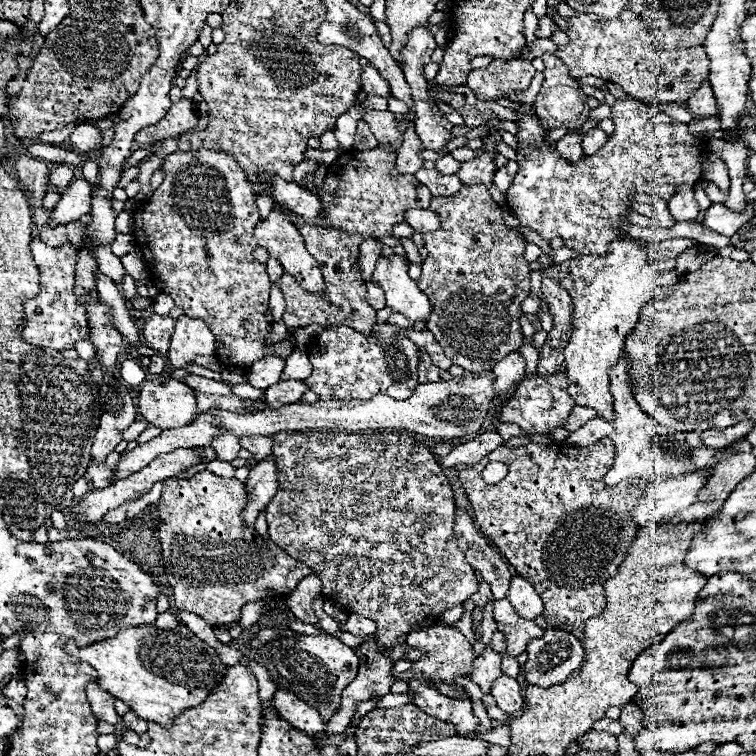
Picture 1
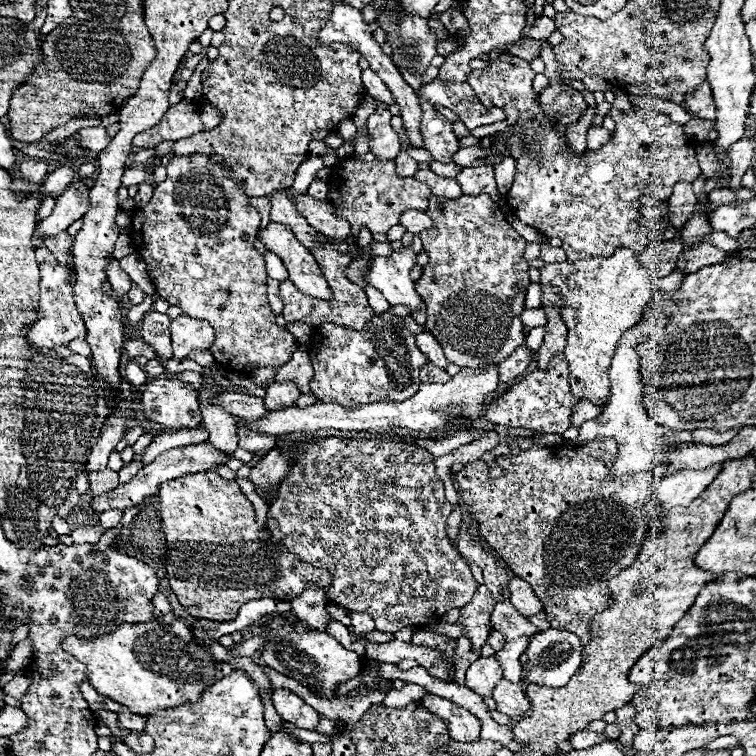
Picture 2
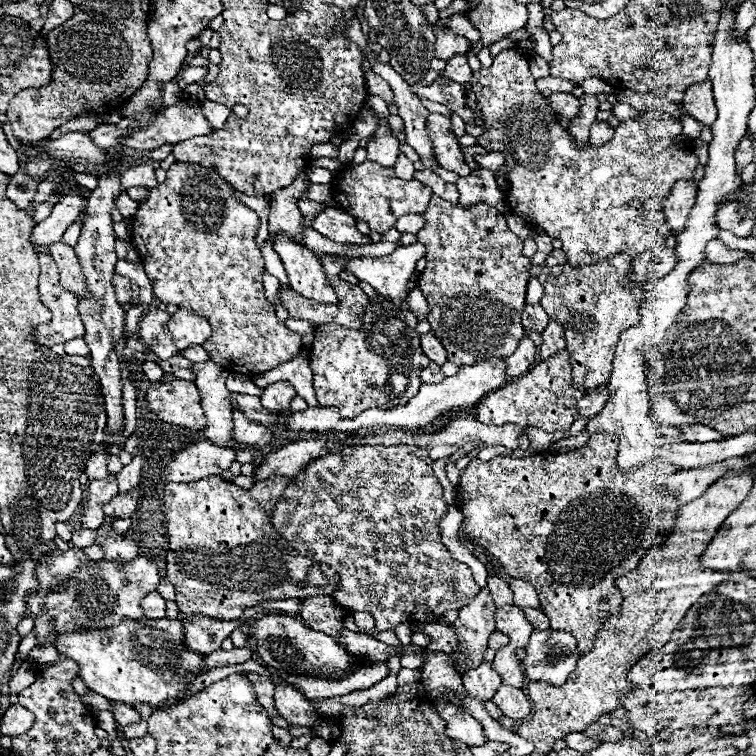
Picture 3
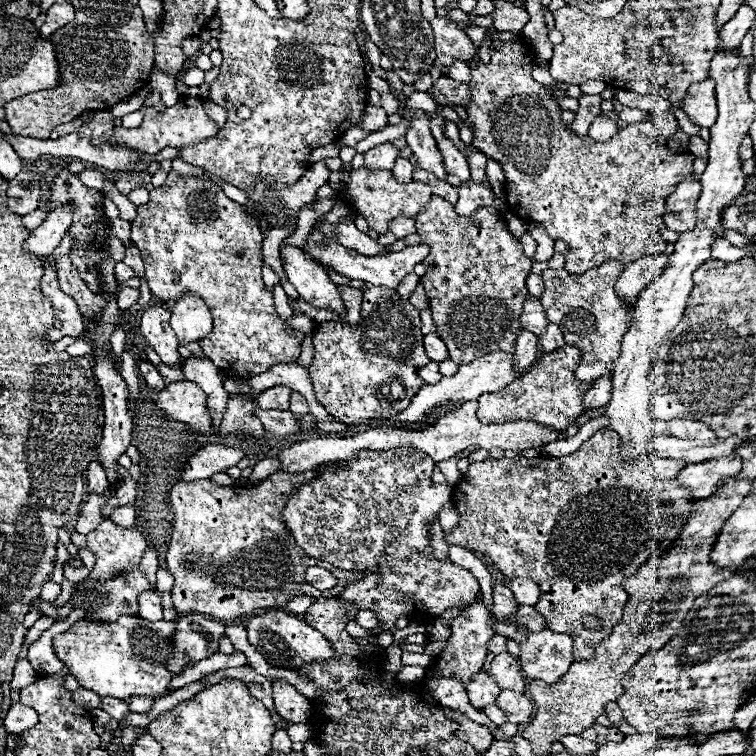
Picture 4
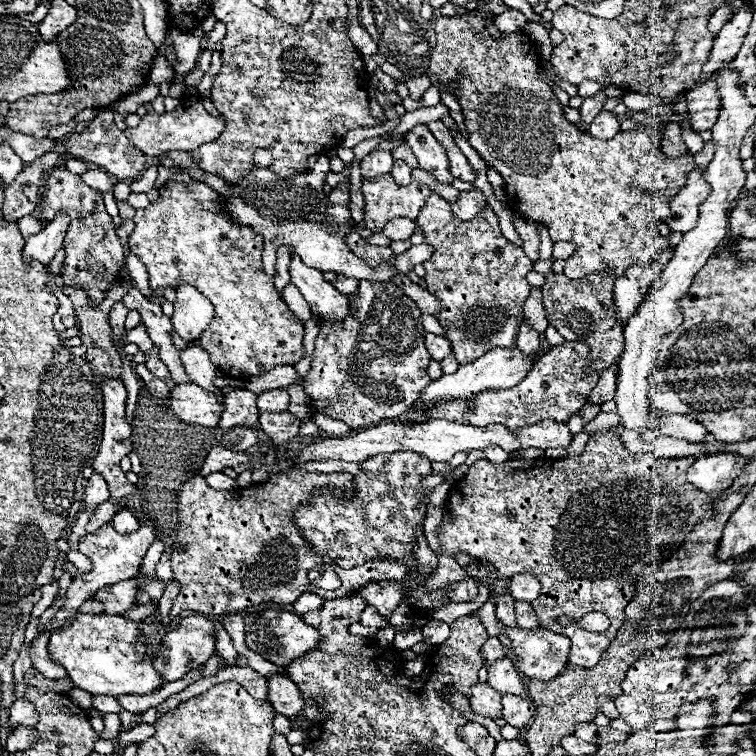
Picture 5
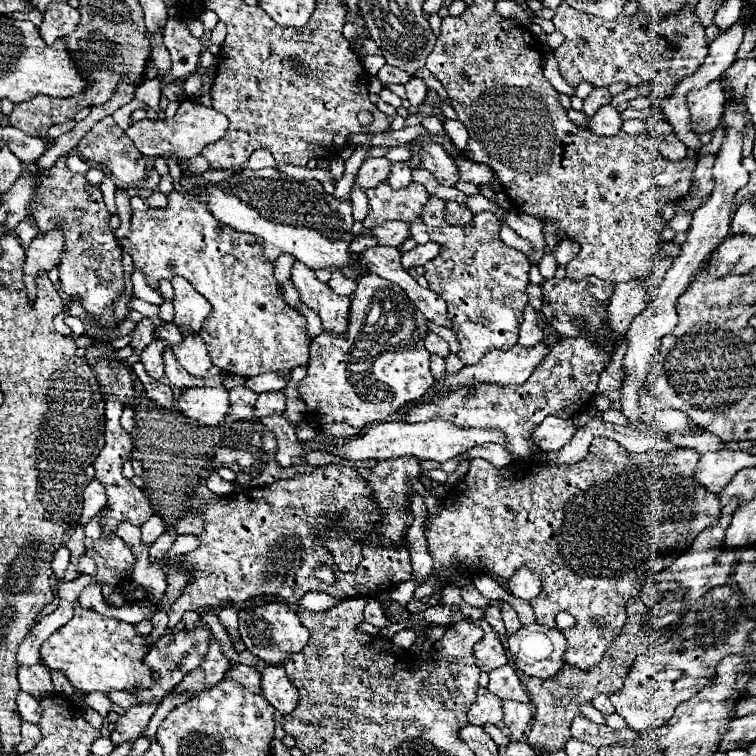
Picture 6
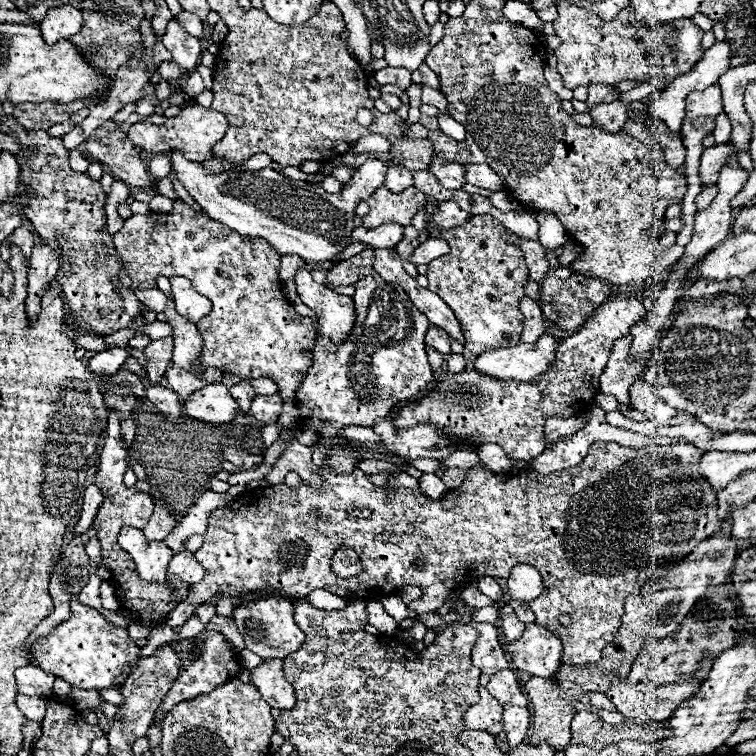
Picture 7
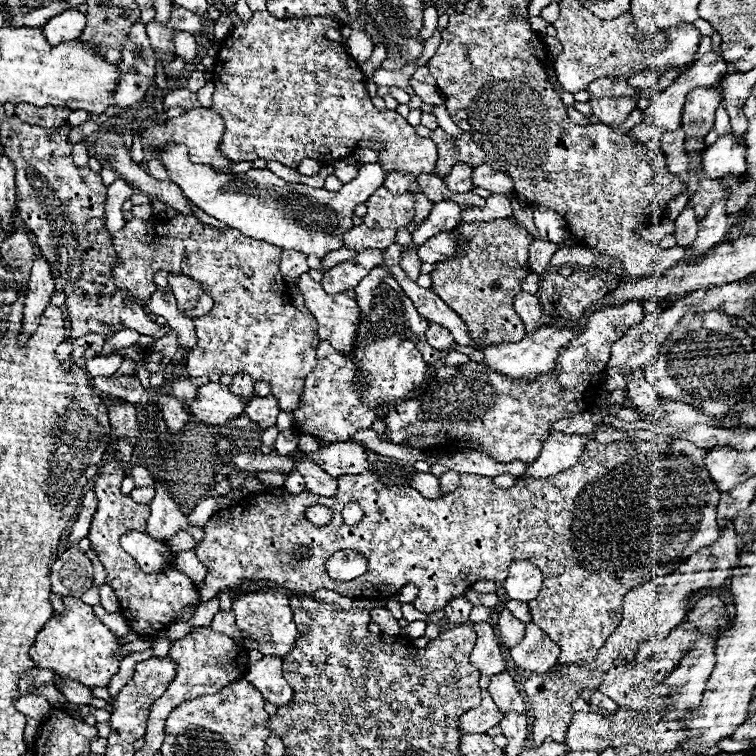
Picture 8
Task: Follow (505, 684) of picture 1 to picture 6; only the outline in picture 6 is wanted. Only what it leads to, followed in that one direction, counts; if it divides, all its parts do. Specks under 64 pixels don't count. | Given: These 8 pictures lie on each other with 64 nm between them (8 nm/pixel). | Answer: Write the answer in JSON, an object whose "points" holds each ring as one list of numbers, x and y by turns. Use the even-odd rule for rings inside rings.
{"points":[[504,700,504,722,506,722,506,728,510,730,512,742,522,740,524,732,528,730,530,718,532,718,532,706,530,704]]}

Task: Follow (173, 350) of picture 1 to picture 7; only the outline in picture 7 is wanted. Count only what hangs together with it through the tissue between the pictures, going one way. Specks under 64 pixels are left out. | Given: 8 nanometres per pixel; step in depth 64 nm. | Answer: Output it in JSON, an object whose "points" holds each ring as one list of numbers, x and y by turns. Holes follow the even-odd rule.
{"points":[[172,276,170,284,172,284,172,296,176,302,176,310,180,316,184,316,196,324,200,318,210,314,212,302,206,296,198,294,188,278]]}

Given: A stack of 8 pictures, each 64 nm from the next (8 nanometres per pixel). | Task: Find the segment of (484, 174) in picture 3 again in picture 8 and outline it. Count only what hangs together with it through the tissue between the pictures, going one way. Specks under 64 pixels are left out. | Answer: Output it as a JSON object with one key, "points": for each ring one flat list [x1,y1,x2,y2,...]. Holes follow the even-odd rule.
{"points":[[436,202,426,220,414,230,408,246,388,246,384,260,362,278,356,286,356,300,362,310,362,322,358,328,356,350,350,356,338,354,328,342,320,342,316,348,318,366,308,374,304,394,298,410,294,410,294,428,302,434,310,434,322,442,348,442,356,430,372,428,376,420,376,408,386,400,386,408,410,396,418,388,426,374,428,364,416,350,416,336,426,332,428,322,414,310,410,298,406,298,400,284,388,274,386,268,400,264,404,248,418,250,428,238,438,232,448,232,458,226,462,208,456,202]]}

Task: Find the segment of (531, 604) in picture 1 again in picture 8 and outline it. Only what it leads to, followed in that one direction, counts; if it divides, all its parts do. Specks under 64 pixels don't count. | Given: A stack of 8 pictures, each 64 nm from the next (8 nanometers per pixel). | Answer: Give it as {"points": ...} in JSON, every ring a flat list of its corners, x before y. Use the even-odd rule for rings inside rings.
{"points":[[516,560,510,564,510,574,504,580,504,588,510,600,530,602,542,588,542,572,528,560]]}

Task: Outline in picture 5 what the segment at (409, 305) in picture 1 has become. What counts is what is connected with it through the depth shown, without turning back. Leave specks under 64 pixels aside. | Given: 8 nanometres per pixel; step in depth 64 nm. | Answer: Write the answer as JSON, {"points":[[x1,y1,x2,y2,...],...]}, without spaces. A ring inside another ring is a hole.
{"points":[[320,156,316,166,308,174,300,174,300,176,280,178,268,168,256,168,250,174,246,174,246,178,242,178,240,184,228,182,230,194,220,194,230,220,234,220,240,226,250,226,264,239,262,262,267,276,270,278,275,276,275,268,271,267,275,265,276,252,280,246,288,246,307,266,312,266,316,270,322,270,322,272,330,270,356,280,374,280,374,282,382,282,382,280,390,282,390,278,396,272,408,274,416,264,424,264,434,254,434,246,420,244,396,256,394,266,388,266,388,264,380,264,376,268,366,266,366,262,354,256,354,252,346,246,346,240,342,240,342,226,352,226,354,222,350,218,350,208,346,204,326,202,326,194,322,190,326,174,328,174,326,156]]}

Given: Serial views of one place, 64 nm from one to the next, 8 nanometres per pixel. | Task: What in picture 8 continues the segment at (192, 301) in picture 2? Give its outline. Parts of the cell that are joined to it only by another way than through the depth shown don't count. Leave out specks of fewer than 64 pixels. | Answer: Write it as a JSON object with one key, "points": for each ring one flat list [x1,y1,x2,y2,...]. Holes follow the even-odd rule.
{"points":[[182,216,164,222,150,218,146,222,134,218,126,222,126,226,112,234,114,250,120,256,118,266,114,268,114,284,124,292,126,300,138,300,144,306,154,292,154,274,158,270,168,270,176,274,186,274,204,284,206,292,214,298,214,308,206,316,194,319,198,342,194,350,186,358,186,372,192,378,208,376,208,374,238,374,248,372,254,380,268,382,272,386,272,396,278,400,282,412,292,412,300,406,300,394,304,386,304,378,318,364,316,360,316,322,312,314,298,312,288,298,286,280,282,278,278,264,282,250,268,242,258,242,250,236,240,234,238,230,218,230,202,224,196,216]]}

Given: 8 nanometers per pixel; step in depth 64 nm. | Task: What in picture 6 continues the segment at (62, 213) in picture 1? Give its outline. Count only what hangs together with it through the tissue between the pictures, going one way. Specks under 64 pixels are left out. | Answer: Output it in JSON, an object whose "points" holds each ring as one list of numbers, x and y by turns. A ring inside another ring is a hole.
{"points":[[50,230,48,234,36,236,26,250,26,288,28,288,28,298,30,302,36,298,36,280,40,272,50,272,52,268,58,266,62,256,62,232,60,230]]}

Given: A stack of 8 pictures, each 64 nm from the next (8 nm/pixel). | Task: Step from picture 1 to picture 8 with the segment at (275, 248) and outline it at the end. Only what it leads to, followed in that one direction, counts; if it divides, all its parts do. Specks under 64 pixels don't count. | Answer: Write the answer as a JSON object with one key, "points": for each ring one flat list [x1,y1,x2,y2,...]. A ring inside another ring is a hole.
{"points":[[302,274,298,278,296,286,304,294,304,306,318,320,318,338,328,340,332,344,332,348,336,348,336,352,340,352,340,354,352,354,354,340,356,340,356,330,358,330,360,318,362,318,362,312,360,312,358,304,352,298,348,298,346,294,334,294,334,296,326,294,322,290,320,282,314,282,308,274]]}

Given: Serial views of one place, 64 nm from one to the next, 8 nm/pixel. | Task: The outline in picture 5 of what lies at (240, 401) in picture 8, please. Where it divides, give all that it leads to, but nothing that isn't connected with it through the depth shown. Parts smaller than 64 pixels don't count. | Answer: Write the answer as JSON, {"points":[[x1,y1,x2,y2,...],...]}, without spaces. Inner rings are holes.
{"points":[[196,384,176,386,164,402,174,418,182,418,190,426,216,428,224,412,224,394,208,392]]}

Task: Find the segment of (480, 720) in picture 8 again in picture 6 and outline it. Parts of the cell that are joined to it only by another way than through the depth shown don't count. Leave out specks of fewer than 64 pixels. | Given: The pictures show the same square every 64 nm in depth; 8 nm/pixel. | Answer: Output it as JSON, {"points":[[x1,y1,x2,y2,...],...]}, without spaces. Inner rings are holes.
{"points":[[478,688,476,702,468,710,468,724,486,726,498,724,502,720,502,700,490,694,486,688]]}

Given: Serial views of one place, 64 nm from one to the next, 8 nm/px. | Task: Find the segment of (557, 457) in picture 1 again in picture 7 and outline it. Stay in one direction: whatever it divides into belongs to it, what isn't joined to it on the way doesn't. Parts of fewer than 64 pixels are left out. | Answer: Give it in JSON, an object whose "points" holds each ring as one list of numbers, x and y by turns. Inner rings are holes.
{"points":[[594,442,578,466,548,476,522,470,502,482,494,472,474,468,466,472,464,482,448,490,442,500,430,500,408,488,374,486,362,470,334,474,322,468,320,474,326,478,322,490,314,490,306,482,298,488,288,488,286,484,252,488,238,500,210,514,204,544,196,552,196,560,206,568,206,576,190,588,190,596,170,613,166,624,172,628,182,626,196,608,208,600,218,596,236,598,258,588,284,590,284,596,290,600,304,598,310,590,324,588,342,594,342,598,380,602,384,596,396,594,402,586,414,584,422,590,422,596,407,606,418,615,428,614,436,612,452,592,462,590,464,584,470,584,474,578,508,578,514,564,526,562,536,566,543,578,541,594,529,602,536,614,534,622,552,630,562,640,562,664,582,666,598,662,600,650,614,640,618,632,626,596,636,594,646,584,646,580,640,580,640,572,660,566,668,568,664,560,682,560,698,542,720,532,716,490,700,474,702,454,704,450,692,444,654,444,634,450,616,446,614,442],[350,506,370,510,372,516,348,518,346,508],[314,510,320,510,320,514,314,516],[342,546,362,552,364,570,356,578,342,580,330,570,330,558],[416,560,426,566,416,566],[562,614,570,616,570,626,560,624]]}

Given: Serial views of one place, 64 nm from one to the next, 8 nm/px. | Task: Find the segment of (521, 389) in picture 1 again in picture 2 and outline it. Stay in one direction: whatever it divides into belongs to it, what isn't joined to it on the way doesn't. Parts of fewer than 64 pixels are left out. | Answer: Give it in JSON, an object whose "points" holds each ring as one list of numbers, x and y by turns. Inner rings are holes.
{"points":[[558,354,550,360,548,370,532,370,510,390,484,404,484,420,500,426,536,430,540,434,562,434,572,426,570,414,576,402,578,398,570,392,568,384,568,362,564,354]]}

